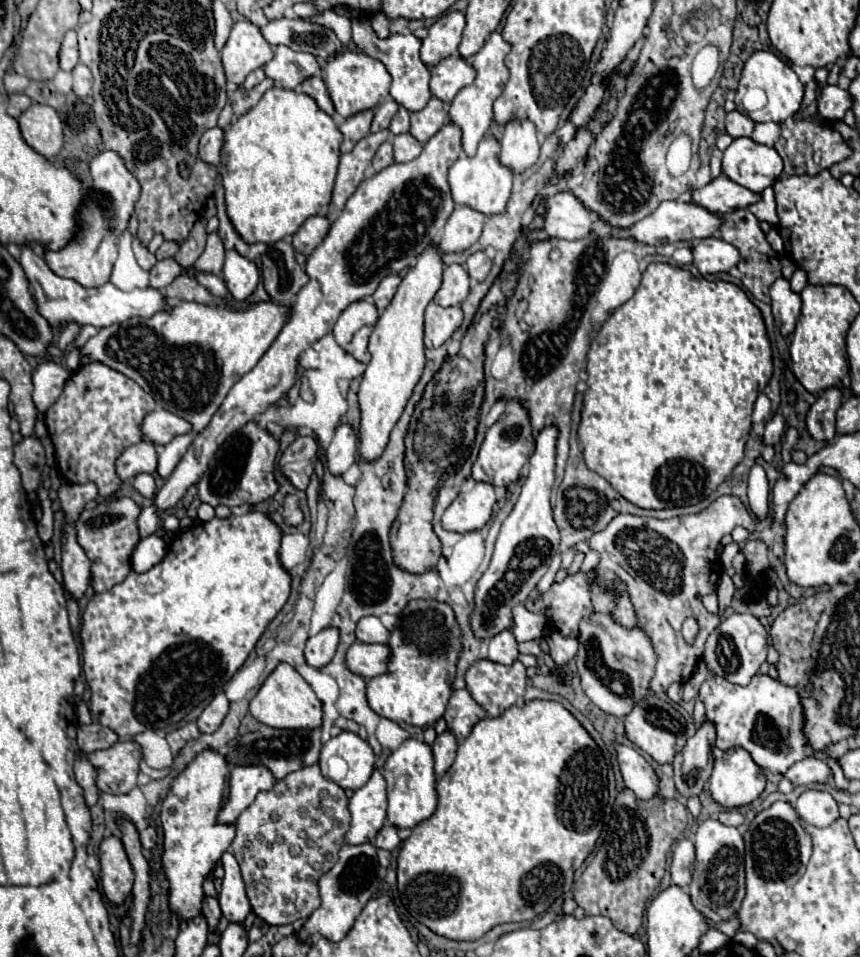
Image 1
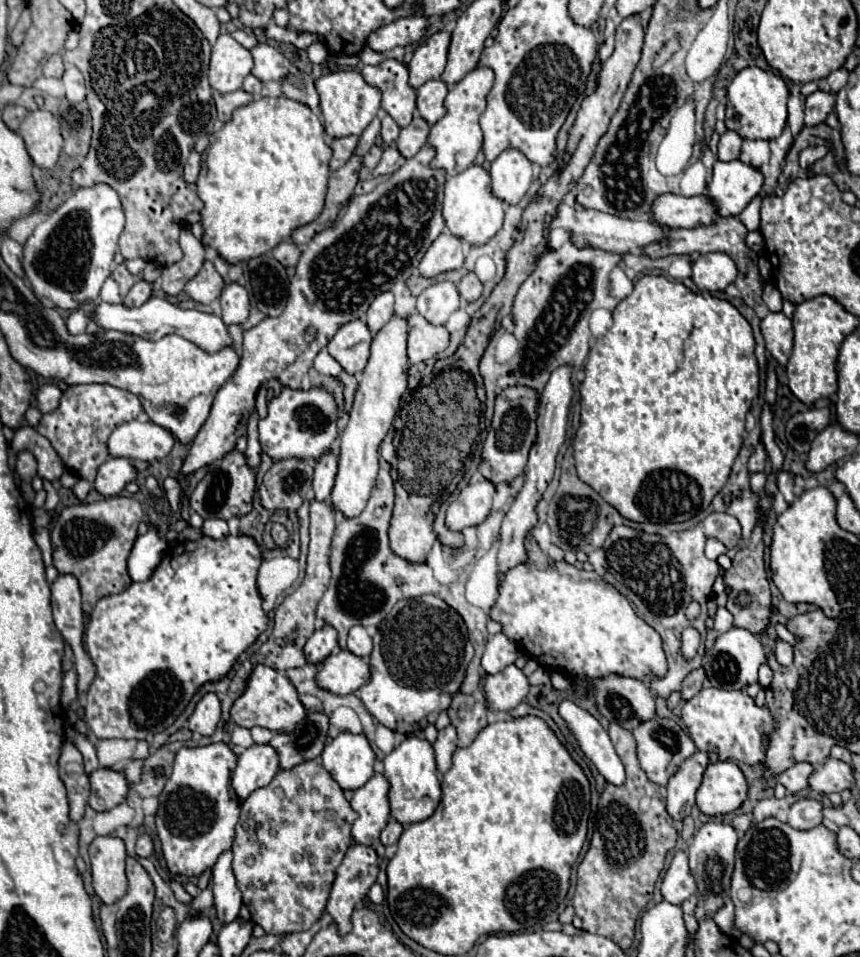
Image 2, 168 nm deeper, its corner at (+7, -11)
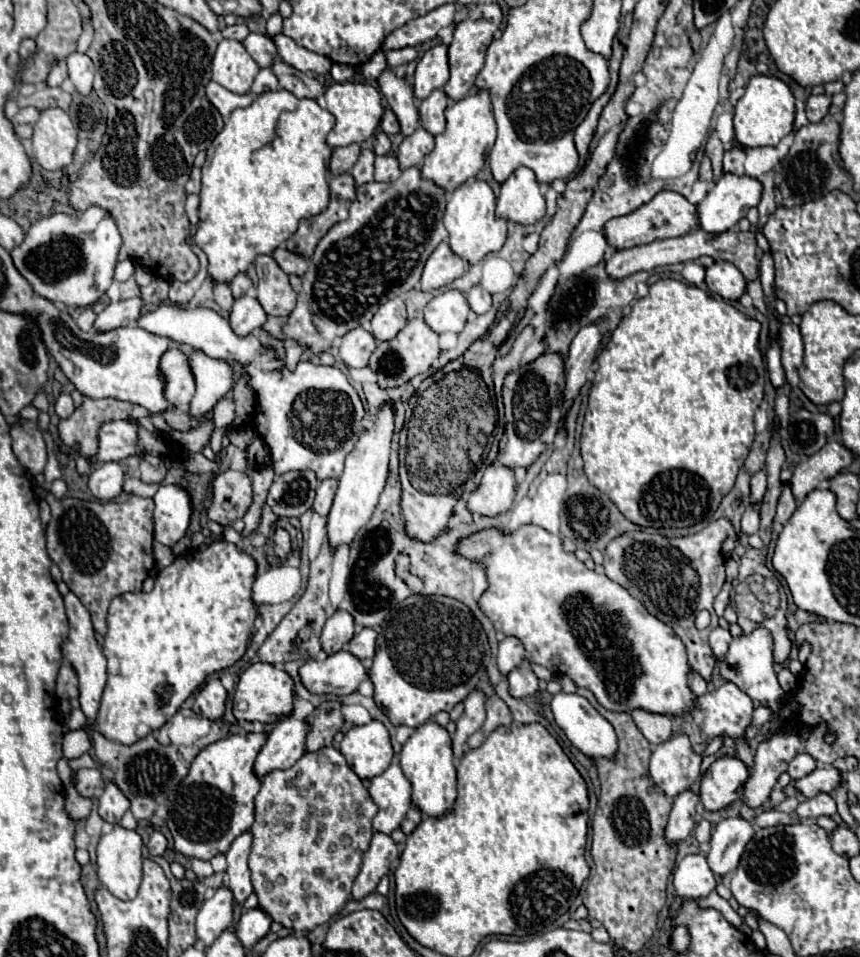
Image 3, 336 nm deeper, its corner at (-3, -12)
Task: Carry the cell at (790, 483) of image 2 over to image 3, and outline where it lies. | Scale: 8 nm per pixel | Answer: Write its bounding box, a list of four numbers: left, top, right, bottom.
[775,484,797,526]

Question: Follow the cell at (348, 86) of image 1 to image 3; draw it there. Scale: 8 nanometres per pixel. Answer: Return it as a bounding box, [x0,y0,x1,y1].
[325,82,383,148]

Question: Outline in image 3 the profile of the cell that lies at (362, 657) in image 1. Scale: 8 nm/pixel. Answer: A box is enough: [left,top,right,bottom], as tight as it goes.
[299,650,367,696]

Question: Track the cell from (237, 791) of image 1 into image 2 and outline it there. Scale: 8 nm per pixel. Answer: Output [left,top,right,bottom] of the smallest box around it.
[231,745,279,803]

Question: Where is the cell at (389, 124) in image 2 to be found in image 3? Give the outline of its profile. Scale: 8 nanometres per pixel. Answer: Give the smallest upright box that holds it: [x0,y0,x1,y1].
[381,108,399,134]

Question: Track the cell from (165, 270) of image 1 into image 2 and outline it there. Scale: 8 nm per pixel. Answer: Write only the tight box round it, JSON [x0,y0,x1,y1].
[123,279,153,307]

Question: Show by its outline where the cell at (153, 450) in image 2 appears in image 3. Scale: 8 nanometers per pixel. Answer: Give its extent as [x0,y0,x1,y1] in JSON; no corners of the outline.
[89,420,137,464]

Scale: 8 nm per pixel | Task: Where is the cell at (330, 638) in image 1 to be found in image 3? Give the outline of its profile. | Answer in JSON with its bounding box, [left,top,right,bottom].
[321,610,355,654]

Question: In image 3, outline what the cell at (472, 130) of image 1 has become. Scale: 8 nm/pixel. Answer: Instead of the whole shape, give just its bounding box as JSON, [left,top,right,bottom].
[421,90,497,194]

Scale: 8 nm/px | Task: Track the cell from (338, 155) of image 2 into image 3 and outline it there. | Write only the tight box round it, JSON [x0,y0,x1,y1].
[329,144,359,176]

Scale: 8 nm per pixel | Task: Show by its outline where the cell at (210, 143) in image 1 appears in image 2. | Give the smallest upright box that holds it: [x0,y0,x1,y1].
[185,149,201,183]

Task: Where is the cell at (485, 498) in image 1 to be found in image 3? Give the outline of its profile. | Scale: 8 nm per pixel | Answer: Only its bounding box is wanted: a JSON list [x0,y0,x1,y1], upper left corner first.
[469,462,515,516]

